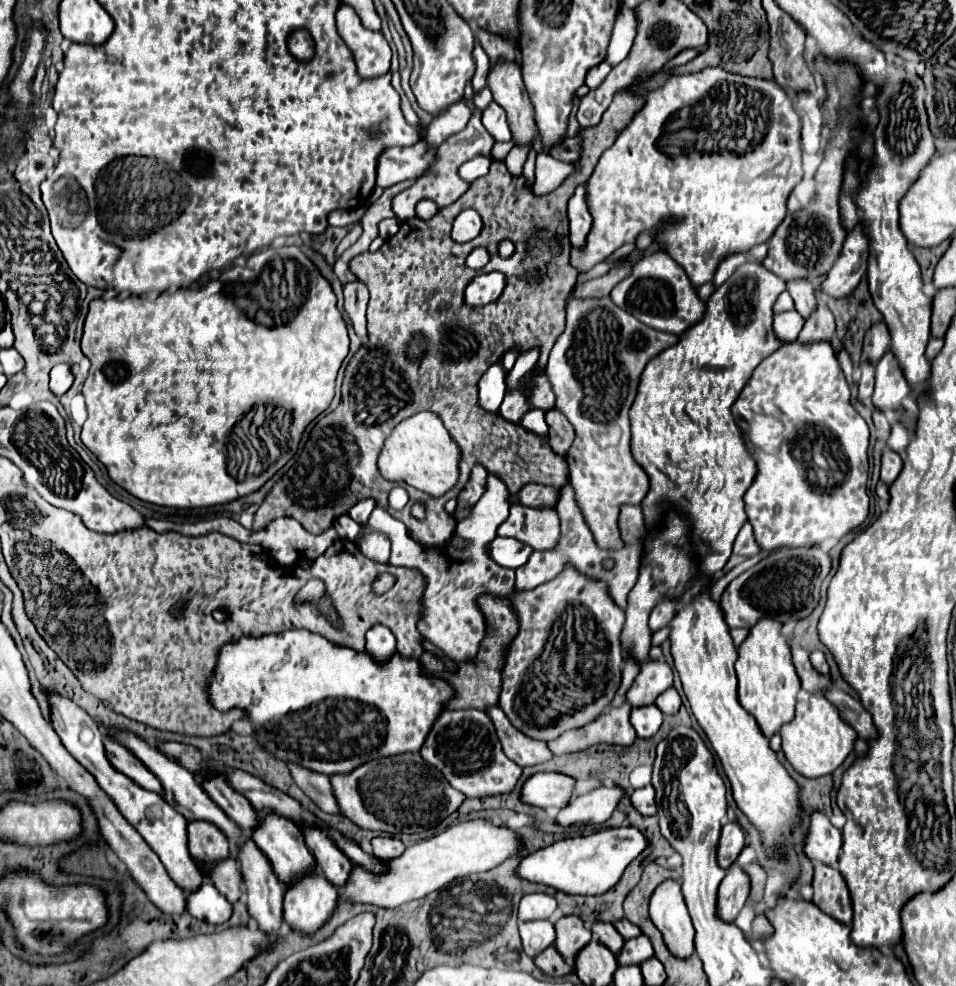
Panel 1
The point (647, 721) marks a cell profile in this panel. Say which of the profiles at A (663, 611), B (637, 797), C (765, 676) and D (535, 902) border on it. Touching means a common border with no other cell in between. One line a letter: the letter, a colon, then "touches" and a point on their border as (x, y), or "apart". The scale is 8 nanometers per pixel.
A: apart
B: apart
C: apart
D: apart

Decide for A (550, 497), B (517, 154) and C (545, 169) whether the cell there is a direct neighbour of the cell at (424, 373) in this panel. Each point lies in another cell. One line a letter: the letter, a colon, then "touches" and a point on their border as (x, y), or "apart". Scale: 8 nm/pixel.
A: touches (537, 483)
B: touches (510, 172)
C: touches (556, 187)

